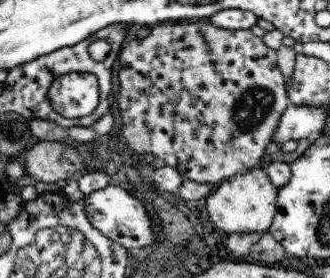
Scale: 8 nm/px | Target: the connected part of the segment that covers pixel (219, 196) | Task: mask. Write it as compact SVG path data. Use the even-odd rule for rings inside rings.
M263 166L233 176L214 185L215 189L206 197L206 208L211 221L226 234L265 234L278 210L278 189L269 180Z

